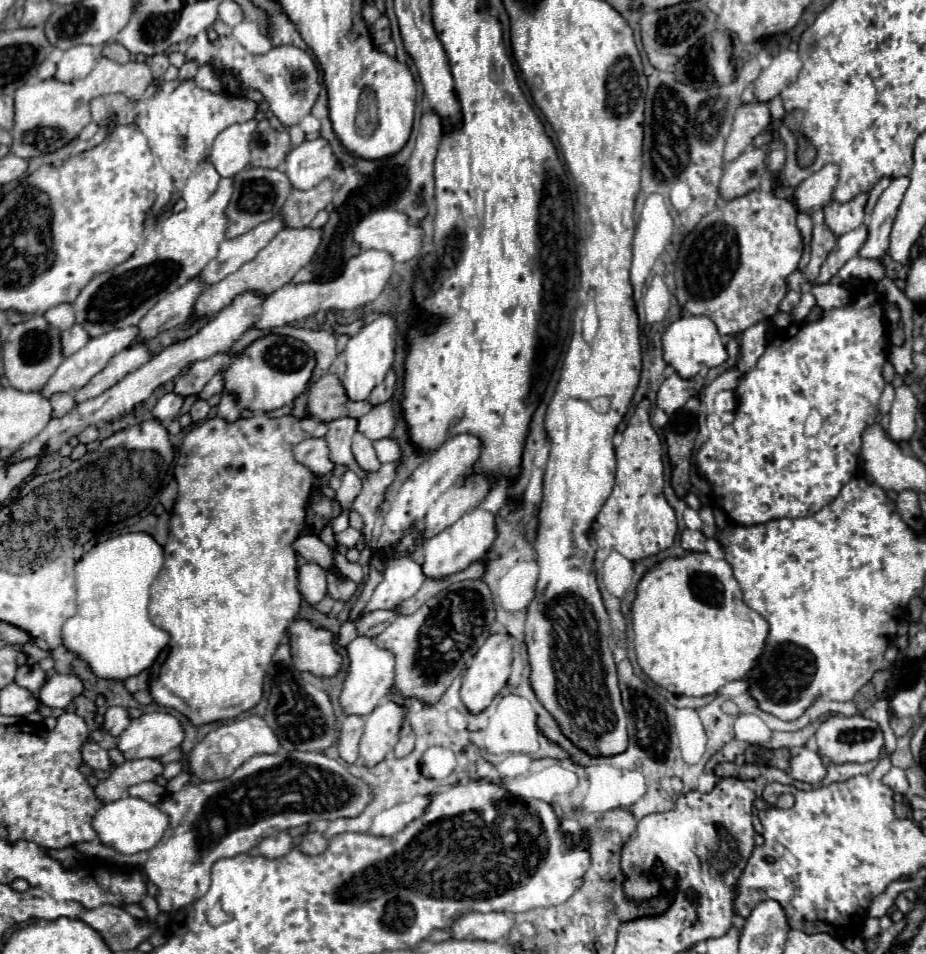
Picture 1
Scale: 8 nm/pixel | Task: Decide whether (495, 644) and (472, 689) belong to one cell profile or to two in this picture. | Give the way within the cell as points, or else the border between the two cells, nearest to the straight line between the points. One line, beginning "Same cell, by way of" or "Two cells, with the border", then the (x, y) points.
Same cell, by way of (477, 666)

